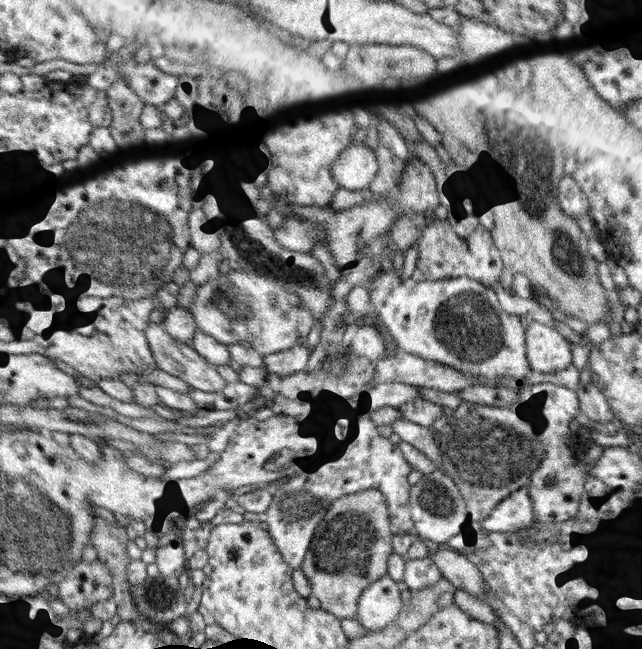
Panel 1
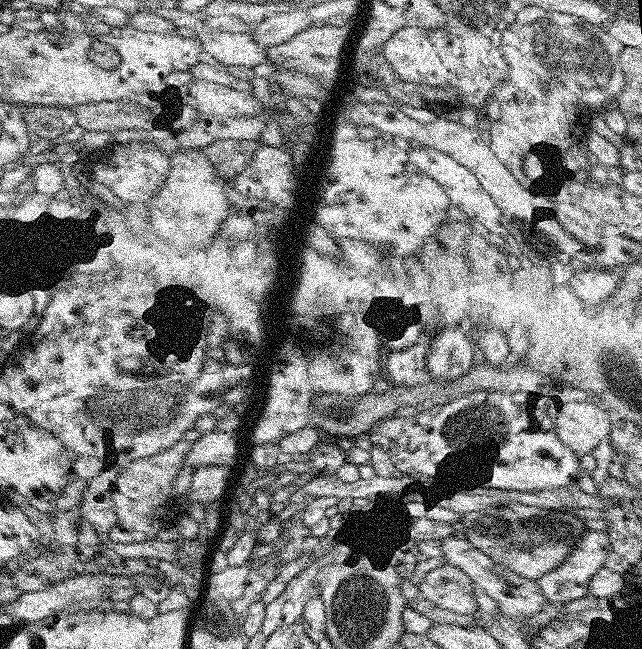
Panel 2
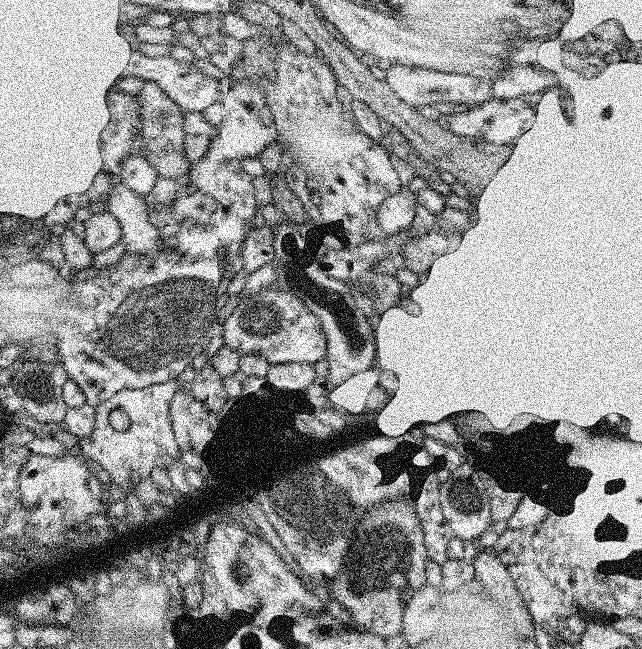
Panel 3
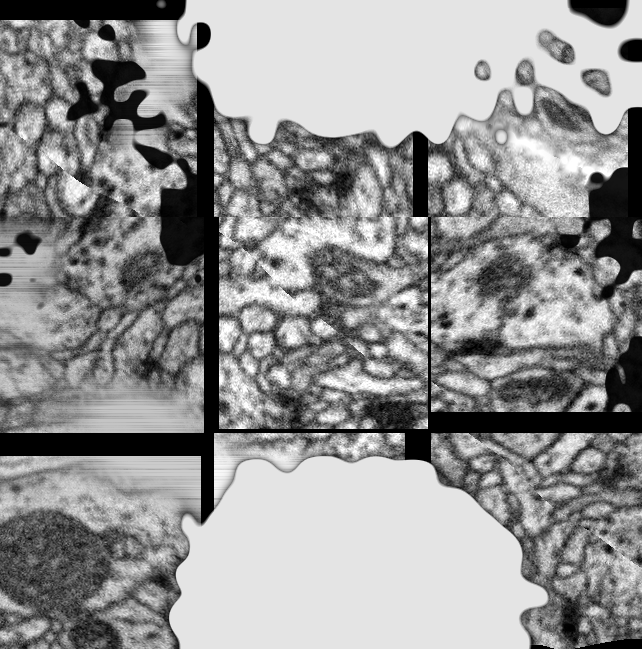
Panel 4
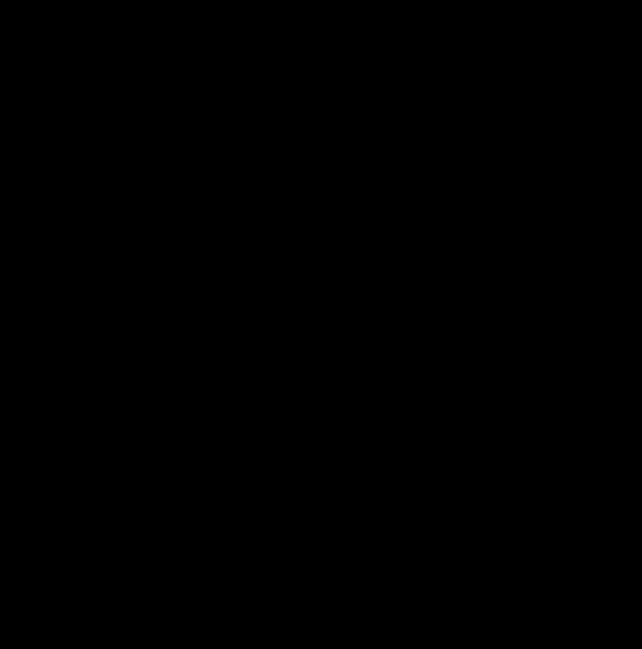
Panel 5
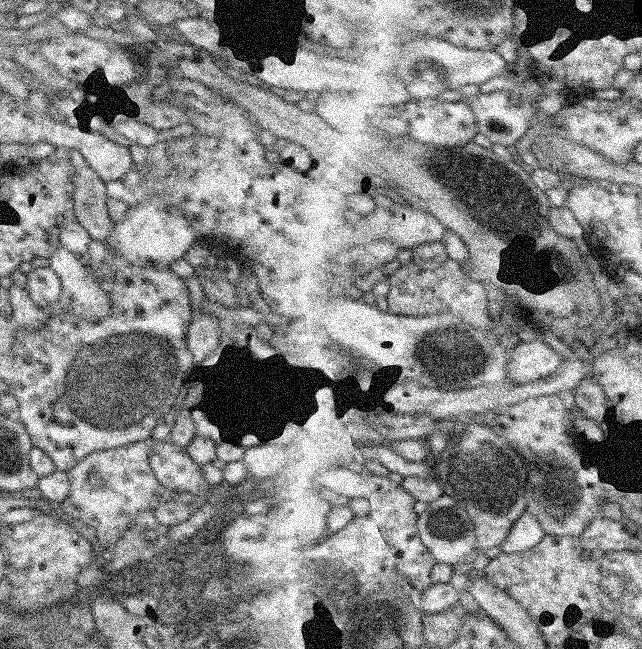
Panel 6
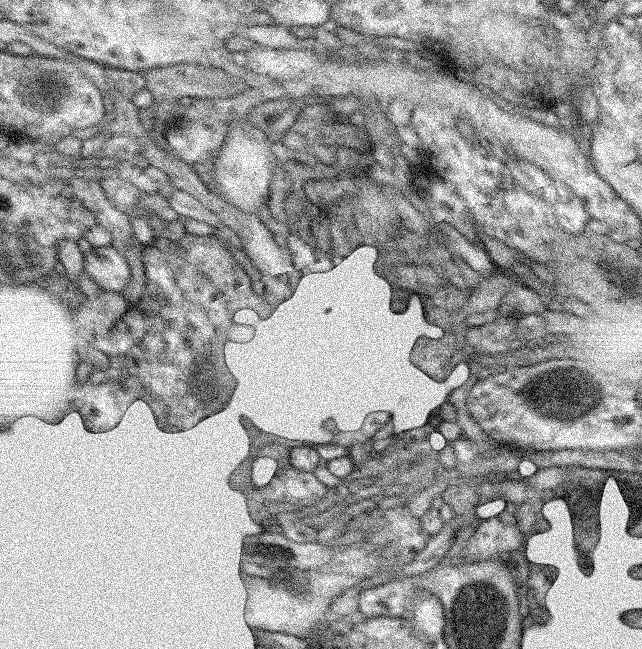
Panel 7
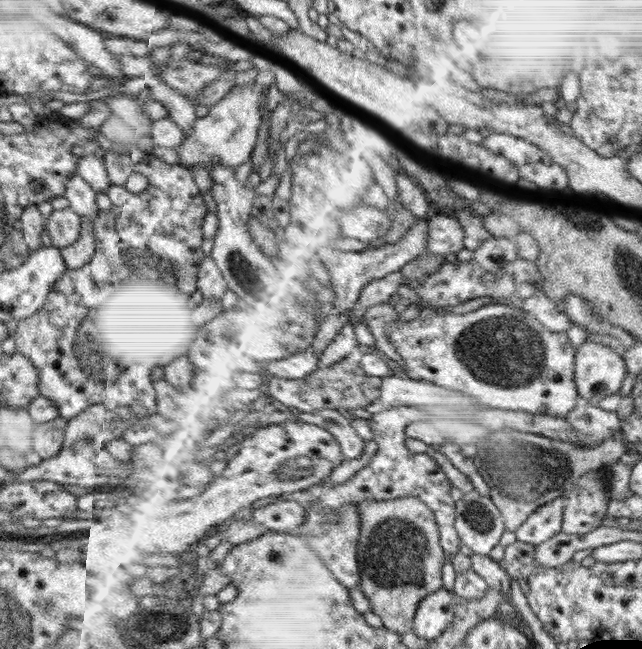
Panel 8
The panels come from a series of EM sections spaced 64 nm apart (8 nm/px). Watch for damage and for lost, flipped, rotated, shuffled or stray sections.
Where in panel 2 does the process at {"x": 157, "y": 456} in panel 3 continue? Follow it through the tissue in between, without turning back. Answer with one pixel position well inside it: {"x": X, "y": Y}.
{"x": 146, "y": 505}

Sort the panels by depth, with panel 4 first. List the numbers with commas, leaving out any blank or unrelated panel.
4, 2, 7, 8, 1, 3, 6

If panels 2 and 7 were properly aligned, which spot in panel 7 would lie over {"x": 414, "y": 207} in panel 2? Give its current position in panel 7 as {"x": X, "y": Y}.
{"x": 551, "y": 222}

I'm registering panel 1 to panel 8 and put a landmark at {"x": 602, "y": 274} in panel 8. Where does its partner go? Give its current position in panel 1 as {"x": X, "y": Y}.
{"x": 545, "y": 260}

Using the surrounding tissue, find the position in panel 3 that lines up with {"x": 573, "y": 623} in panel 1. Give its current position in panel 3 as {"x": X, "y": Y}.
{"x": 585, "y": 622}

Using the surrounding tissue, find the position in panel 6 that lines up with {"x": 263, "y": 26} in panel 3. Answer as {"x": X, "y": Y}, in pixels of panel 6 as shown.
{"x": 173, "y": 129}

